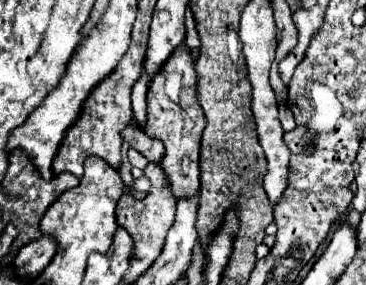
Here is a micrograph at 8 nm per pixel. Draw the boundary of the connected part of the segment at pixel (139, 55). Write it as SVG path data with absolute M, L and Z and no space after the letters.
M131 42L127 54L123 56L121 64L117 66L115 72L105 76L97 88L87 96L81 116L73 122L71 128L67 128L65 138L61 142L61 148L57 150L57 156L53 160L53 172L73 172L77 178L81 178L83 172L83 162L87 156L95 154L105 158L113 168L119 168L121 164L121 130L127 126L131 120L131 88L135 80L141 76L143 70L143 60L145 60L145 42Z

